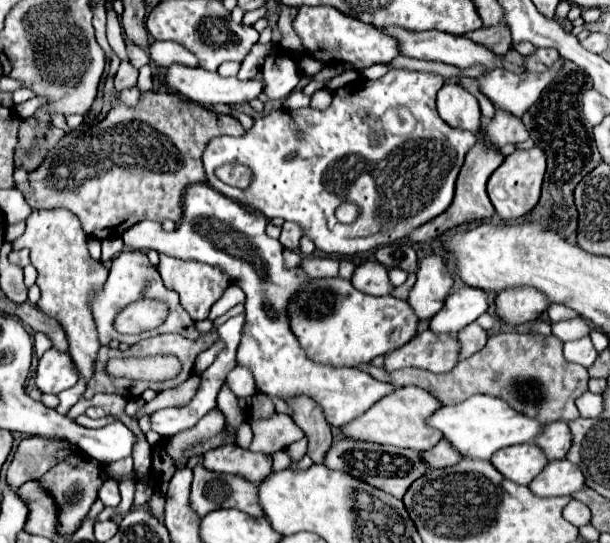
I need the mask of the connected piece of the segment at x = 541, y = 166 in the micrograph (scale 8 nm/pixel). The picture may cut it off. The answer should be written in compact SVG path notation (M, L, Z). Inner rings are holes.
M533 146L531 150L517 150L505 158L505 162L493 172L487 184L489 198L501 220L521 218L537 206L545 172L547 172L547 158L545 158L545 152L537 146Z

